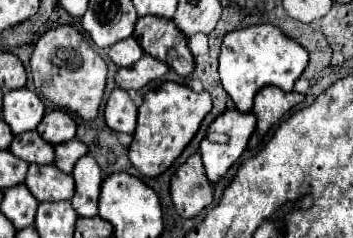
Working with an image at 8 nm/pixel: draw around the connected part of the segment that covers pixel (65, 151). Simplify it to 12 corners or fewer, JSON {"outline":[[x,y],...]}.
{"outline":[[73,138],[55,146],[55,166],[71,172],[87,154],[87,146]]}

